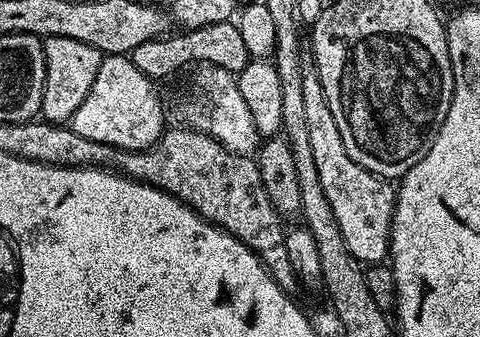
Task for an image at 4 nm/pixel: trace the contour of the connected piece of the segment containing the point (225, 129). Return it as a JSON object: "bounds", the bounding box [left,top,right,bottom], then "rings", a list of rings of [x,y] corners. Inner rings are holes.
{"bounds":[174,66,261,156],"rings":[[[199,66],[194,70],[196,72],[192,74],[183,97],[175,104],[174,123],[211,136],[230,152],[242,156],[258,153],[261,148],[261,137],[245,98],[241,98],[236,73],[210,66]]]}

